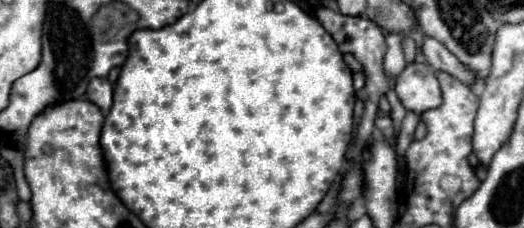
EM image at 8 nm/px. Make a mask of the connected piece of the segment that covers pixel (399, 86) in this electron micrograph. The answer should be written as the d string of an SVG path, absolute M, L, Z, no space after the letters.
M411 62L395 80L395 94L405 106L415 114L423 114L429 108L437 108L441 104L441 88L437 82L437 74L429 70L429 64Z

